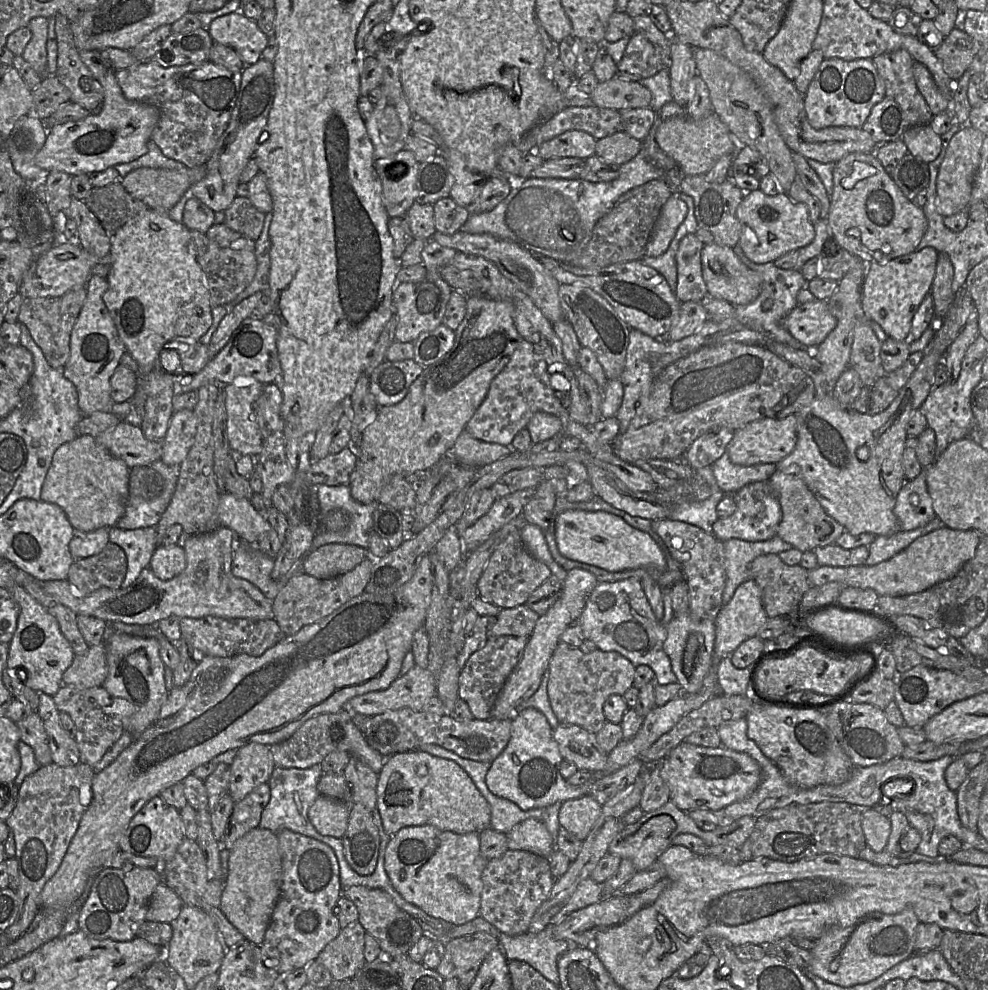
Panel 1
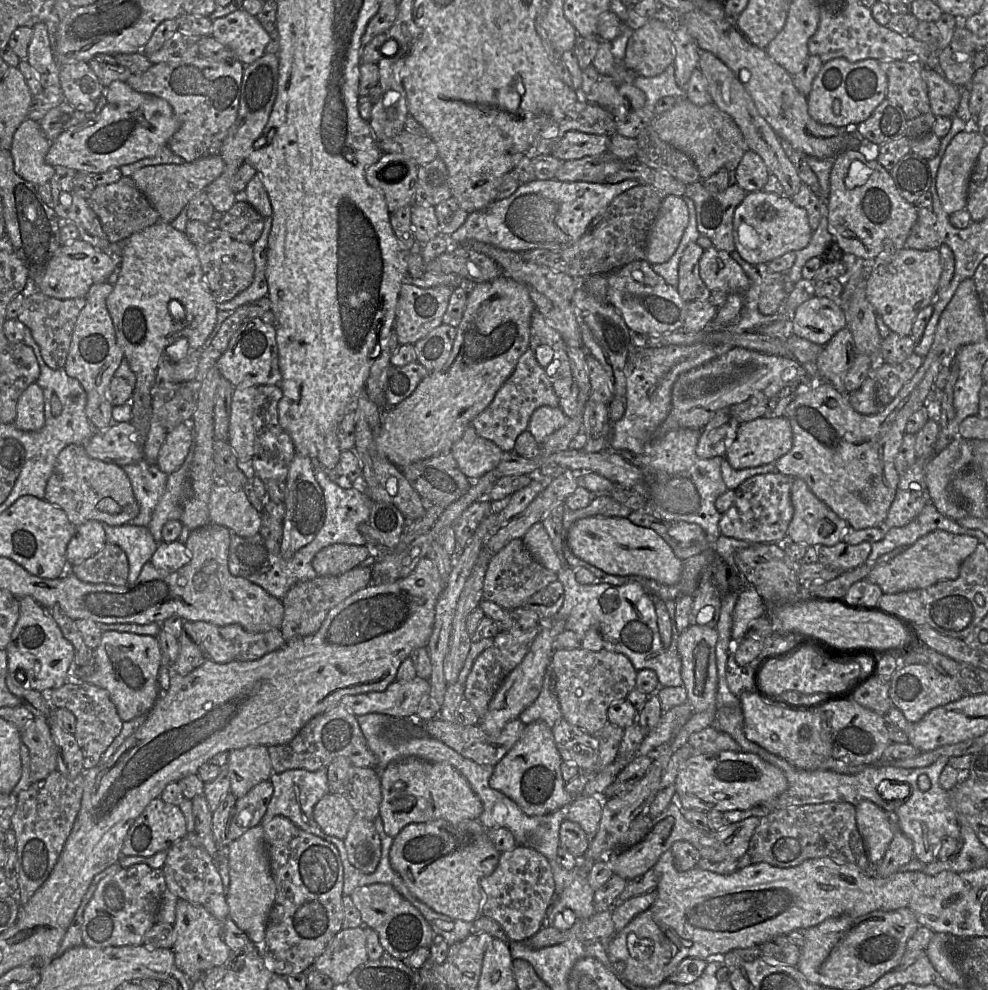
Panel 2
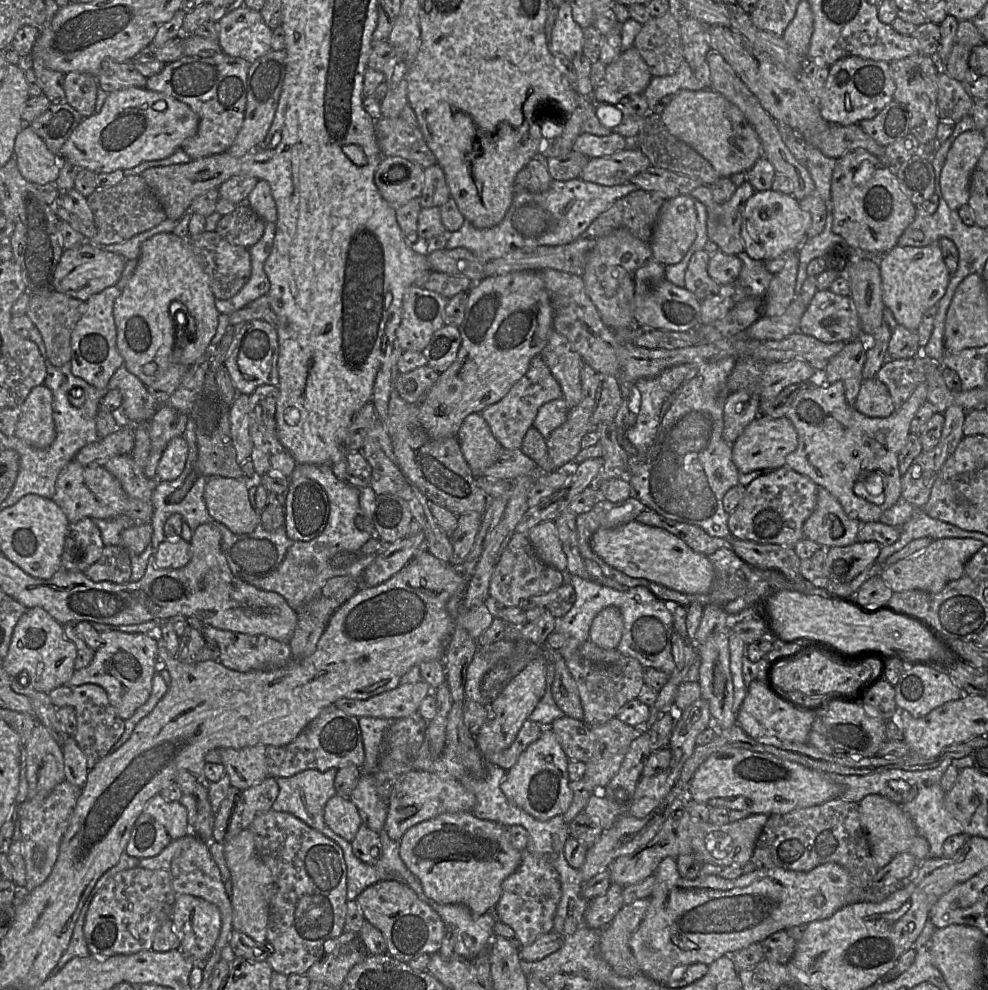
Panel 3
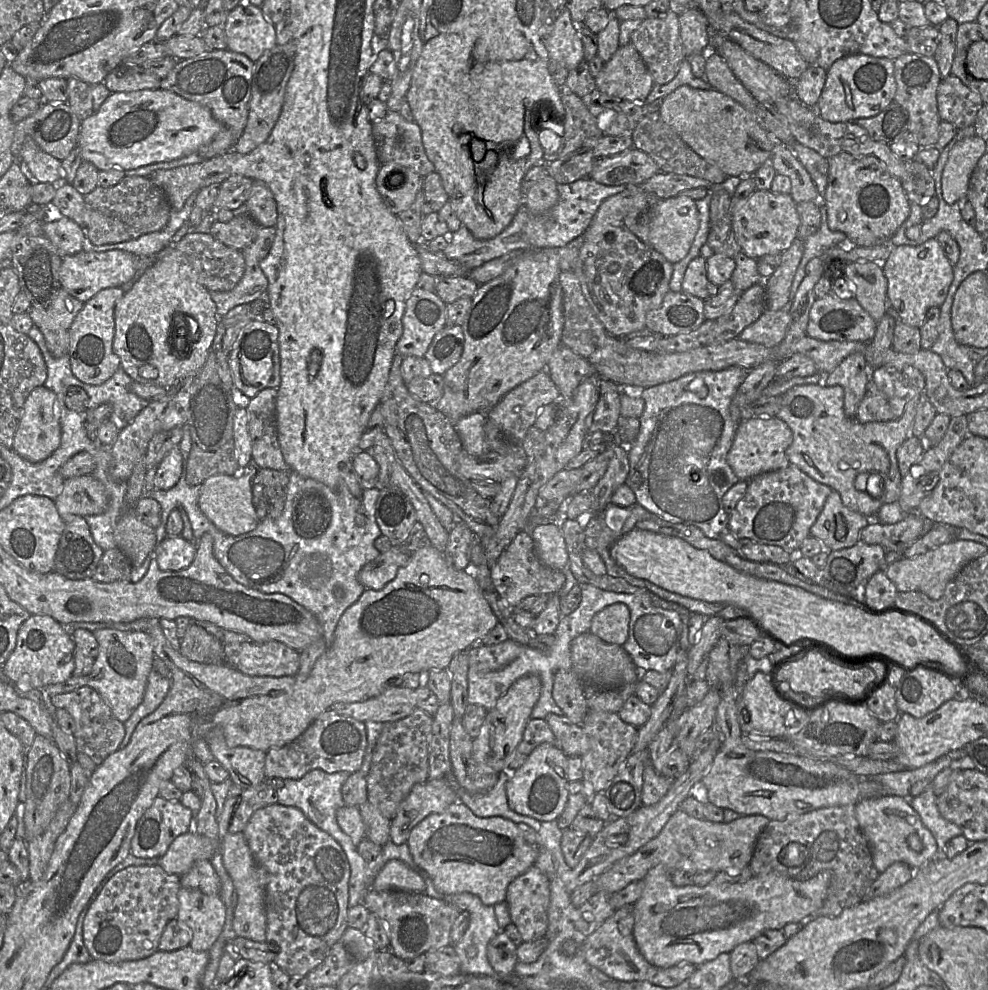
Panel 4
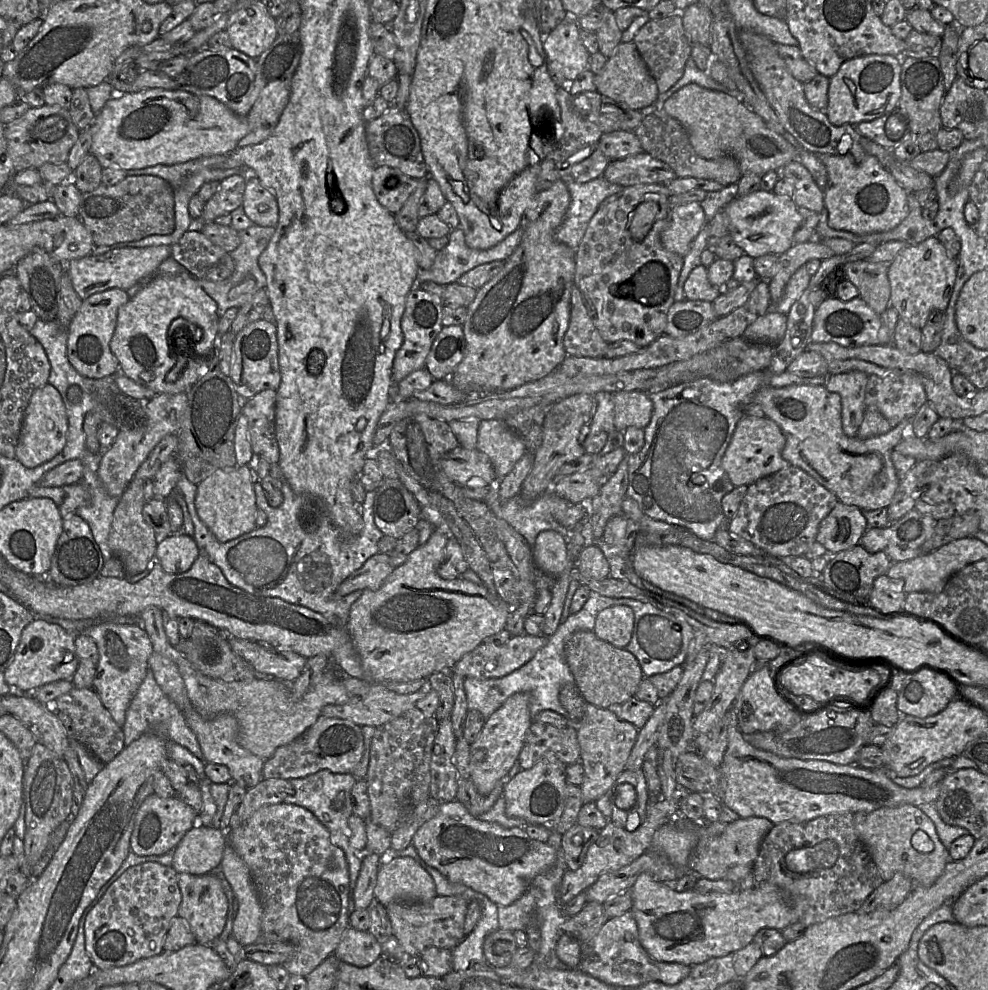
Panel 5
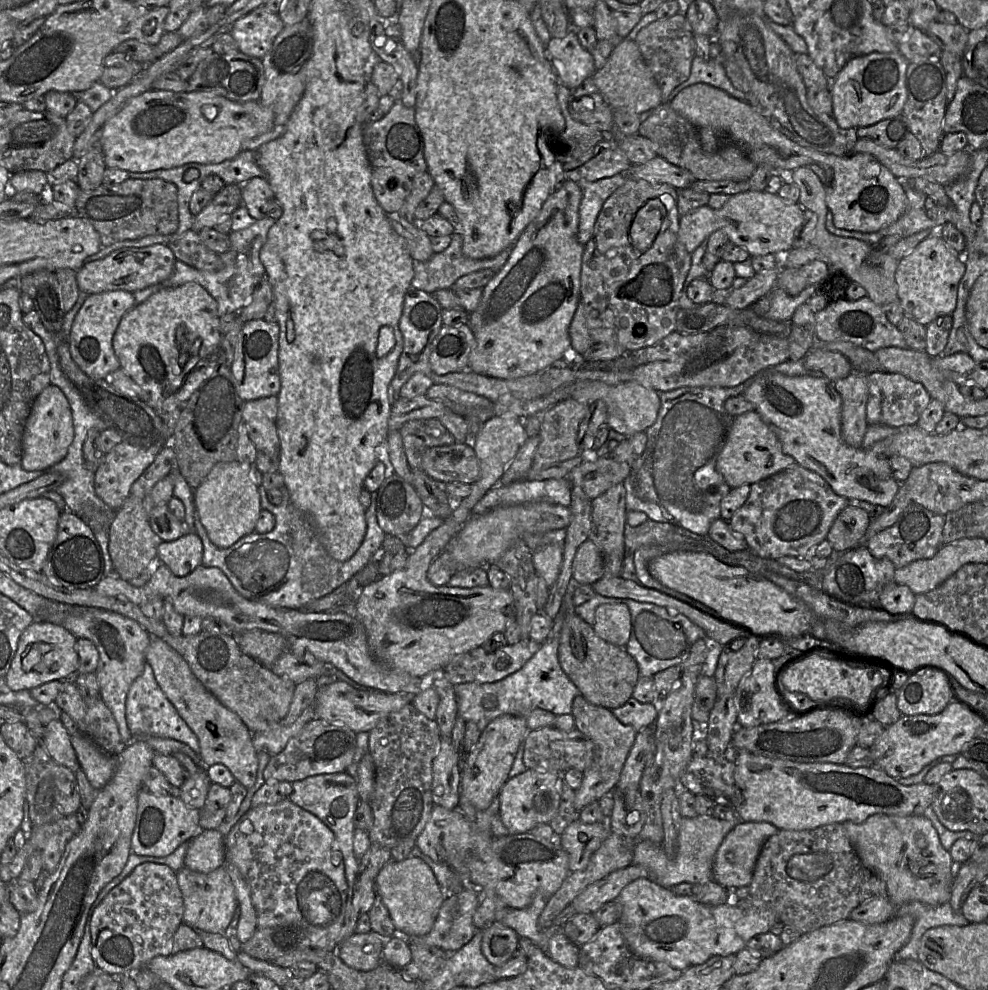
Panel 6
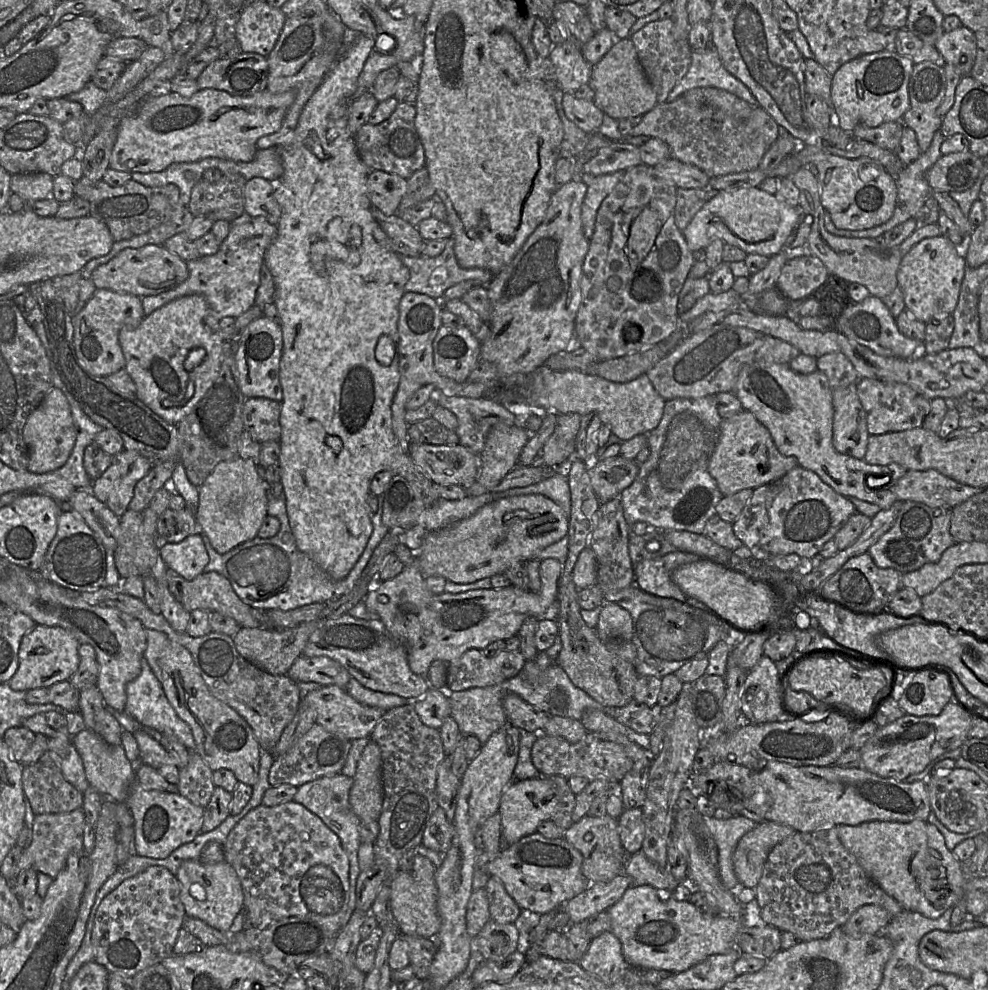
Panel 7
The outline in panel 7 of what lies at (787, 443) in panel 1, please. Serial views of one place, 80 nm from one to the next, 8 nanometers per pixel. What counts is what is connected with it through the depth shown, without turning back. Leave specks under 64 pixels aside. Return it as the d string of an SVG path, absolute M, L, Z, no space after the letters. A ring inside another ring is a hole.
M750 412L724 419L719 442L710 457L708 471L716 480L723 496L730 496L743 489L755 489L780 479L799 465L794 456L784 456L777 449L769 430Z

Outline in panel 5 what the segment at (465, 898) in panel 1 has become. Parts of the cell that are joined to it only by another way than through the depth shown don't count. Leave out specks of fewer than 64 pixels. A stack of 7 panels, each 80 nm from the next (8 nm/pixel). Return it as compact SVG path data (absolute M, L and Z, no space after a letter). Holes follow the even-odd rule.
M457 800L440 802L438 813L418 828L411 845L427 865L438 870L450 882L484 894L491 902L500 906L516 902L529 888L531 881L537 875L547 872L557 861L557 850L552 844L531 839L518 827L505 828L493 822L481 821L473 817Z

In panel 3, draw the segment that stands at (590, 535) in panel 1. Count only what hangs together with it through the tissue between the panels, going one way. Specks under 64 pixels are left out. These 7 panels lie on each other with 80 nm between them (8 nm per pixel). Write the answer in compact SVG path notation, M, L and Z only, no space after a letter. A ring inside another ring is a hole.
M631 521L596 531L591 548L607 564L620 572L643 578L685 594L706 594L714 580L713 565L708 556L695 552L682 539L668 531Z

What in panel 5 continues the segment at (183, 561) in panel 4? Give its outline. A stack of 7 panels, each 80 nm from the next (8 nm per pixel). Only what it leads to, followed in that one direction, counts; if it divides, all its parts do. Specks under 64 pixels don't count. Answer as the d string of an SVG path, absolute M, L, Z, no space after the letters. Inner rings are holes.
M177 532L157 543L155 558L165 572L180 574L191 568L199 554L195 539L183 532Z

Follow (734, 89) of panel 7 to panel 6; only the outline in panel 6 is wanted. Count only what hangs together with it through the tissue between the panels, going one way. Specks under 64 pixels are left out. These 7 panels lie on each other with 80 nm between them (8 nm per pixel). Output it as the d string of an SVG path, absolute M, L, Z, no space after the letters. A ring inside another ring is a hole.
M694 56L688 79L672 90L668 103L680 91L697 83L711 85L725 91L738 100L745 100L745 94L733 86L726 74L725 68L718 59L703 60L700 57Z

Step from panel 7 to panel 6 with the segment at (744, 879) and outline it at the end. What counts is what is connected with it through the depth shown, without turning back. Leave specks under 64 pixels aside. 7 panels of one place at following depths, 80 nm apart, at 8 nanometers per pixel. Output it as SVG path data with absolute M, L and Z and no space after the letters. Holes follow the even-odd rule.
M739 821L724 837L716 851L712 867L712 879L725 888L749 886L754 868L766 840L777 833L779 829L769 822Z

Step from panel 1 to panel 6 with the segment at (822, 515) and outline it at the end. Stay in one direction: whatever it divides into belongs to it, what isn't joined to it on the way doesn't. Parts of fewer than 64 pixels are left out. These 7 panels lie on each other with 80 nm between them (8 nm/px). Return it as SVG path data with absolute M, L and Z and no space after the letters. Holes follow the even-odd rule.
M848 505L834 520L826 540L831 544L834 552L844 553L862 544L870 518L861 508Z

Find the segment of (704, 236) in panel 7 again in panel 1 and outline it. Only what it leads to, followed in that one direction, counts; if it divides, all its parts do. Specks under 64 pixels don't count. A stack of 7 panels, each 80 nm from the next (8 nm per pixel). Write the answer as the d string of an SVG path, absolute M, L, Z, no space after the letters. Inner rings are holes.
M759 189L744 193L736 209L736 218L740 226L738 244L746 257L756 264L774 262L791 251L806 247L815 236L807 206L791 200L783 192L775 196L769 196ZM672 195L661 208L646 247L646 256L658 257L666 252L686 214L685 202Z

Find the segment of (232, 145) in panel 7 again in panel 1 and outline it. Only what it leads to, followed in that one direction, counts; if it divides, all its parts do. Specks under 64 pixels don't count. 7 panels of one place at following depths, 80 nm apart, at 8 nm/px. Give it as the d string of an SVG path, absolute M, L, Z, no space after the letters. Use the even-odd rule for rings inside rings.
M111 68L98 81L104 89L103 110L84 119L56 125L48 129L45 143L34 158L35 164L47 171L70 174L90 174L128 163L147 153L147 143L160 118L159 109L152 104L128 100Z

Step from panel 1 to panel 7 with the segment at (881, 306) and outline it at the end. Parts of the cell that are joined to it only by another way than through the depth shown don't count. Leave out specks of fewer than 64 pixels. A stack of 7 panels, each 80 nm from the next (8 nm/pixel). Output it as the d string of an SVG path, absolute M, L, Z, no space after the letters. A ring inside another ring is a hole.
M940 235L920 241L903 256L897 271L898 287L904 295L905 310L925 324L952 315L958 304L965 268L965 258L946 237Z

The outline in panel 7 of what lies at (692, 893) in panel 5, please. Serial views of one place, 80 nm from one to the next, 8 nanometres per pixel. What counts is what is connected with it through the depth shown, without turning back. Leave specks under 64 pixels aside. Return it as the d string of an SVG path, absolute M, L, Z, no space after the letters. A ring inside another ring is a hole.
M650 885L629 887L608 910L610 931L619 939L624 958L633 966L684 971L712 954L724 954L735 947L735 938L743 925L742 917L707 915L689 901L677 901Z

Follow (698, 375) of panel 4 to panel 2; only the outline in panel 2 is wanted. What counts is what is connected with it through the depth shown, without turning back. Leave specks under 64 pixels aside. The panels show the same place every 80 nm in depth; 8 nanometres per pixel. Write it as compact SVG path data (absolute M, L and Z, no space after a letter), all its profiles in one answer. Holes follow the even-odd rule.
M634 337L634 345L632 348L632 351L628 354L626 367L625 367L625 373L626 373L626 393L625 393L625 412L621 419L613 423L612 427L612 433L610 437L610 449L620 453L622 450L629 450L636 454L641 454L645 457L649 458L649 463L646 467L643 467L641 469L643 471L643 480L639 482L637 485L635 485L632 490L637 492L644 501L644 511L655 515L656 517L659 517L660 519L667 521L667 522L677 522L677 521L684 521L688 523L695 523L699 525L710 537L711 539L717 539L720 535L720 529L719 529L719 520L722 517L722 514L719 513L715 507L715 502L717 498L722 495L724 492L726 492L728 489L723 481L722 475L721 475L721 463L724 459L722 456L716 456L709 459L702 459L699 458L696 454L696 447L699 441L699 438L701 436L702 430L694 430L694 429L677 429L668 432L667 434L663 435L662 437L657 436L657 430L660 427L660 425L664 422L666 417L668 416L670 409L671 409L671 399L672 399L672 388L676 380L684 373L695 369L697 367L700 367L704 365L705 363L725 354L727 351L729 351L733 346L730 345L709 345L709 344L694 344L689 346L683 346L683 345L670 345L670 346L663 346L658 348L637 348L635 347L635 337Z

